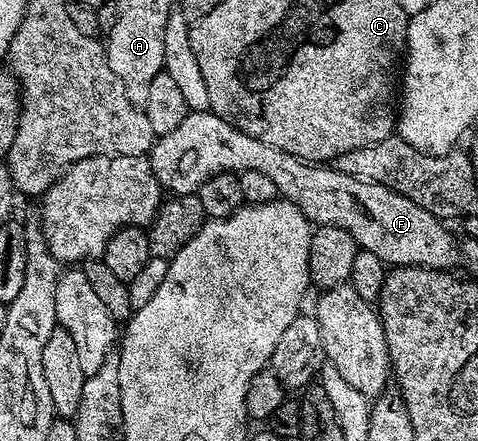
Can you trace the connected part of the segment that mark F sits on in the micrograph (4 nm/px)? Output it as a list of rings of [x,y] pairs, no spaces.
[[[210,109],[192,111],[172,132],[160,135],[147,157],[155,180],[170,195],[195,194],[211,176],[222,173],[239,176],[243,172],[263,172],[274,182],[278,195],[286,202],[294,202],[310,223],[351,232],[358,247],[375,252],[386,267],[426,266],[452,271],[459,262],[458,239],[453,239],[442,219],[427,212],[427,208],[419,208],[415,200],[407,200],[407,196],[383,184],[343,176],[332,165],[304,162],[283,152],[283,148],[271,148],[271,144],[263,144],[263,140],[255,140],[255,136],[227,124]]]

